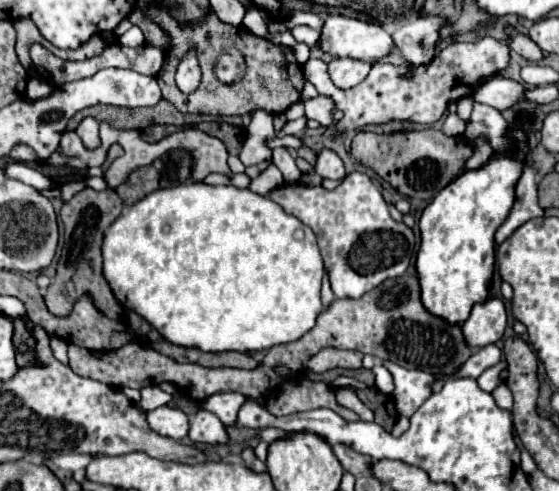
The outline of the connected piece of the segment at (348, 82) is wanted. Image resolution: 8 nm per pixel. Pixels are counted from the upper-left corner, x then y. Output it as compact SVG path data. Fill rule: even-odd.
M334 58L332 62L328 62L330 80L340 90L348 90L348 88L358 86L368 76L370 68L372 66L368 62L354 60L354 58Z

